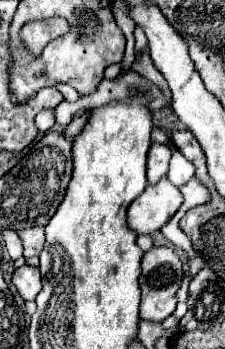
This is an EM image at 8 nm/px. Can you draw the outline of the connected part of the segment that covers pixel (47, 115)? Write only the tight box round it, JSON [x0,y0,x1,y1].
[35,110,55,134]

